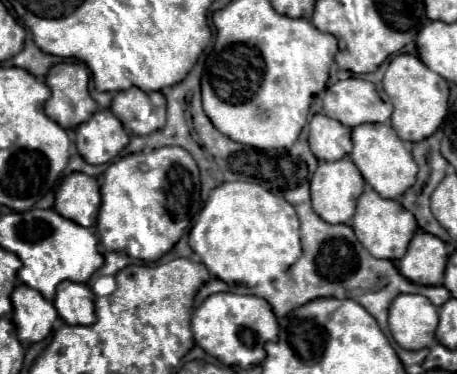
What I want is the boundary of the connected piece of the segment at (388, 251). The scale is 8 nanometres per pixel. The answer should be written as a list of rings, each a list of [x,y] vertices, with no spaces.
[[[367,188],[361,198],[357,200],[357,212],[351,220],[351,228],[357,234],[357,240],[369,250],[375,258],[387,258],[387,260],[401,260],[405,256],[405,250],[417,230],[417,222],[409,210],[405,210],[397,200],[381,198],[375,190]]]

